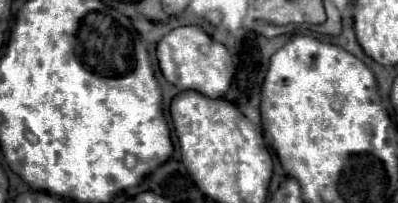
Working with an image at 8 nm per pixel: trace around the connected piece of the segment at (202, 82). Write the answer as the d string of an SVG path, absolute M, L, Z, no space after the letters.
M184 25L184 27L172 29L168 35L164 35L158 41L156 55L158 55L162 75L166 77L168 83L176 85L180 91L194 89L206 97L218 99L218 97L224 97L234 77L234 65L228 49L222 43L212 41L196 25Z

